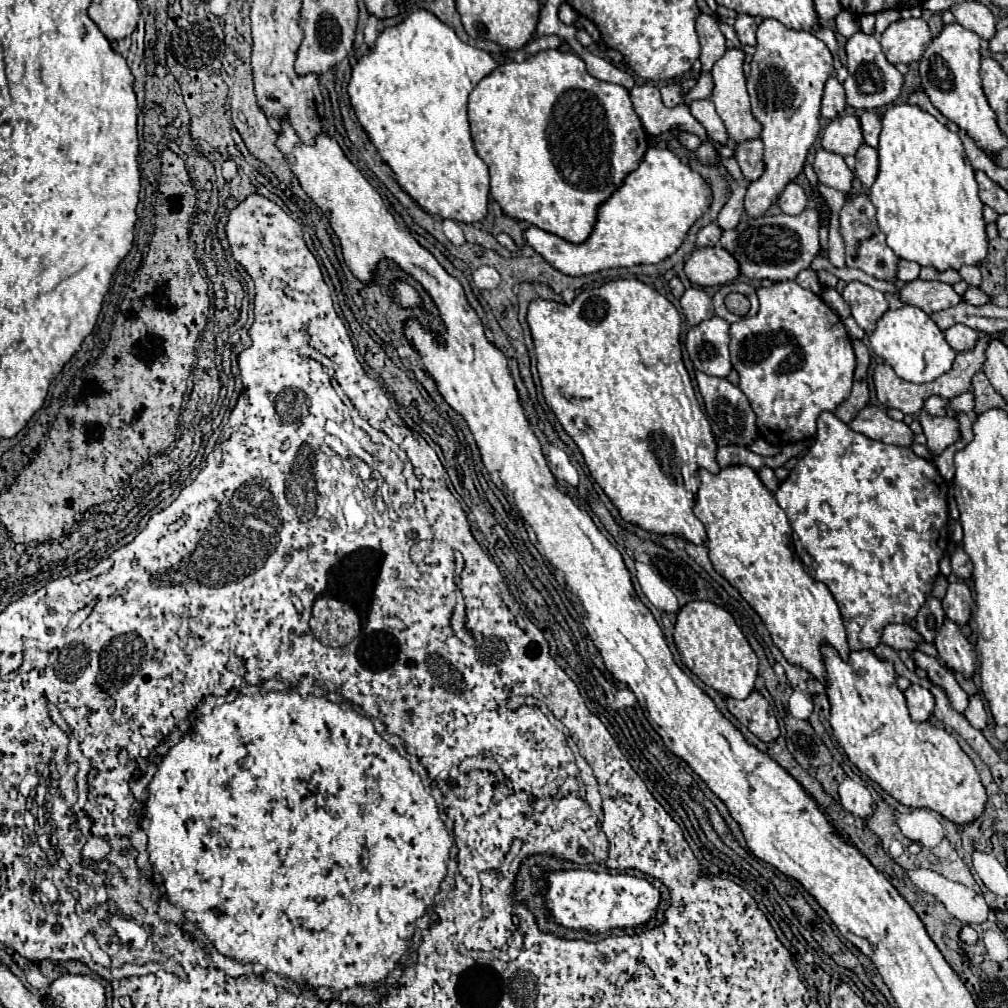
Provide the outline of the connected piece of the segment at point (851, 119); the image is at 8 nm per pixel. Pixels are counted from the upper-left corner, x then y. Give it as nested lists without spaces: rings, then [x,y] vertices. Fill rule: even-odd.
[[[842,115],[832,119],[821,137],[821,145],[826,151],[838,155],[854,155],[864,143],[860,121],[854,115]]]

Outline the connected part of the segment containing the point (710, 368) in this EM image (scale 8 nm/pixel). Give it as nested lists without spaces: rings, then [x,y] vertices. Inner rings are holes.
[[[712,317],[692,327],[686,339],[686,349],[694,367],[712,377],[728,377],[732,371],[728,341],[730,341],[730,325]]]

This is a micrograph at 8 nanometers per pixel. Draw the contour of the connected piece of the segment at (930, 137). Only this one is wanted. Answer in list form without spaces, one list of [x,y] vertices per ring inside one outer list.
[[[894,105],[882,115],[882,133],[878,145],[878,177],[870,187],[870,201],[878,209],[880,231],[886,233],[888,247],[908,261],[916,261],[922,267],[932,265],[940,271],[960,269],[962,265],[980,265],[988,253],[986,223],[982,219],[984,203],[978,197],[978,183],[974,169],[964,153],[958,133],[952,133],[944,123],[932,117],[918,105]]]

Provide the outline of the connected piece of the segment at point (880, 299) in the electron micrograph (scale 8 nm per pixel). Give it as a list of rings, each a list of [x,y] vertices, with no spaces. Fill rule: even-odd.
[[[850,281],[846,285],[842,297],[850,305],[852,317],[856,319],[856,323],[866,333],[872,333],[876,329],[878,319],[888,309],[888,303],[886,303],[884,295],[880,291],[876,291],[876,289],[872,289],[870,285],[860,283],[860,281]]]

